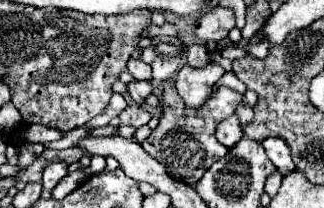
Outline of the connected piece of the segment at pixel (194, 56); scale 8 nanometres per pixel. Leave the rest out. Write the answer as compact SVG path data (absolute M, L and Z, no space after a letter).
M187 45L187 59L195 67L201 67L201 63L209 63L205 45Z

